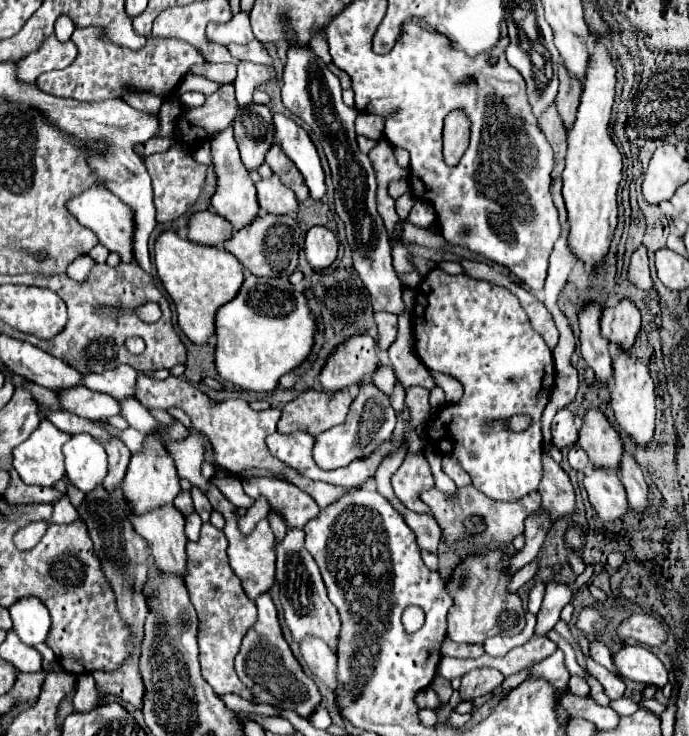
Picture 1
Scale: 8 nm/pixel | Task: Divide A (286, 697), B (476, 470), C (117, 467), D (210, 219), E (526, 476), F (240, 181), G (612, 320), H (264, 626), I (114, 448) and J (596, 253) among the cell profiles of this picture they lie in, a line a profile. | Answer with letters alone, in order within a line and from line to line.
A H
B E
C I
D
F
G
J

